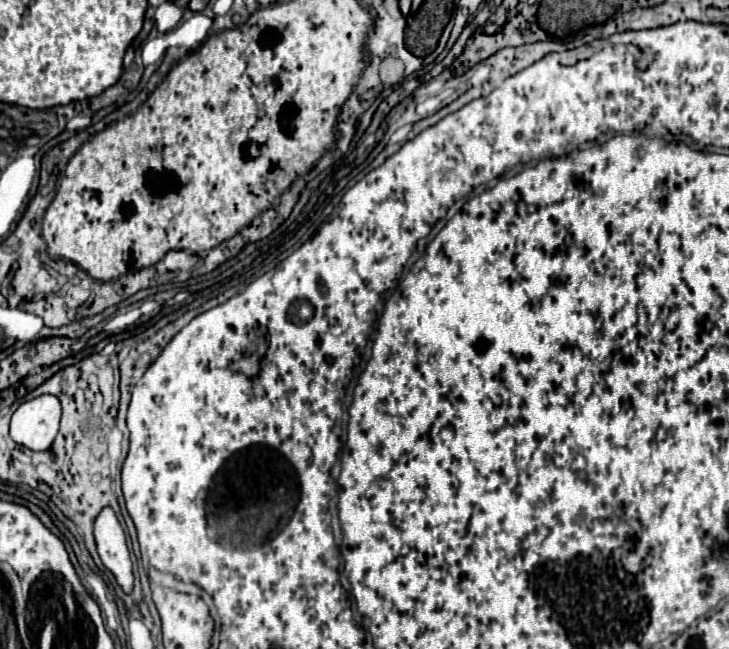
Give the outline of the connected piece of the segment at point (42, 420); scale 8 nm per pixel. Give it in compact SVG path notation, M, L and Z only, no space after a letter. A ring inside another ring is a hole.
M42 394L18 406L12 414L10 436L30 450L48 450L58 434L60 402L52 394Z

